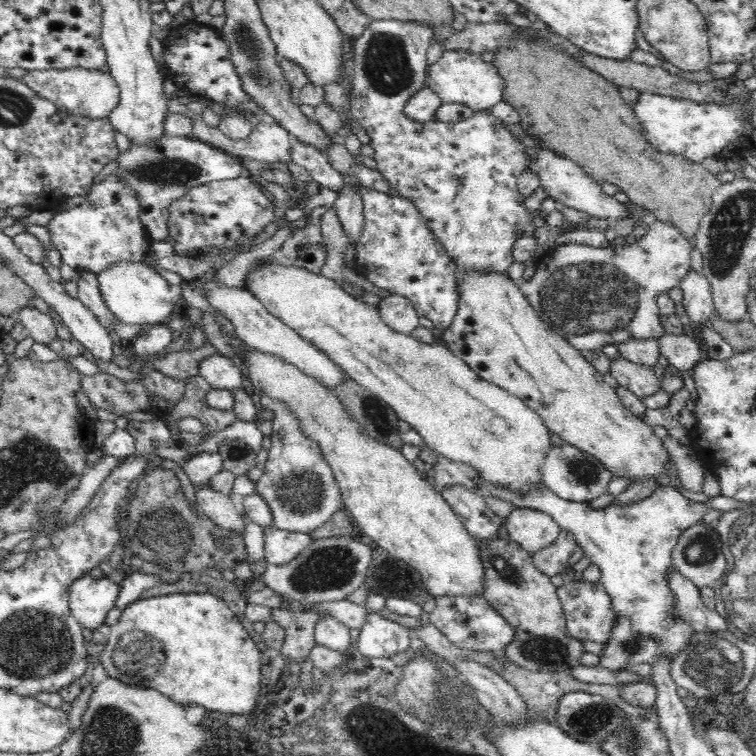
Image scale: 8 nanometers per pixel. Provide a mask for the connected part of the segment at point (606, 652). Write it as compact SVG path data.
M484 479L480 484L485 494L504 498L514 507L536 509L552 516L562 529L572 532L578 548L582 548L591 562L600 567L599 581L610 595L616 620L610 628L610 638L603 643L599 664L612 671L621 670L626 665L652 666L664 657L670 657L671 664L674 664L677 652L684 651L692 643L696 632L677 613L676 599L670 588L669 570L673 566L674 547L680 535L699 523L709 510L728 511L750 506L750 503L738 502L722 494L705 502L695 502L668 485L628 506L610 504L594 510L588 507L588 503L560 498L545 485L522 497L518 493L498 489Z

